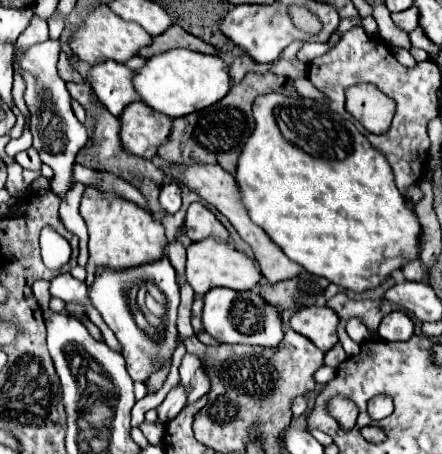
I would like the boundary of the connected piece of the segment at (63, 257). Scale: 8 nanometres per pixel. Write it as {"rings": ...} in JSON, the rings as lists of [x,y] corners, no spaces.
{"rings":[[[44,228],[40,234],[41,256],[44,264],[50,270],[60,270],[70,260],[70,244],[52,228]]]}

